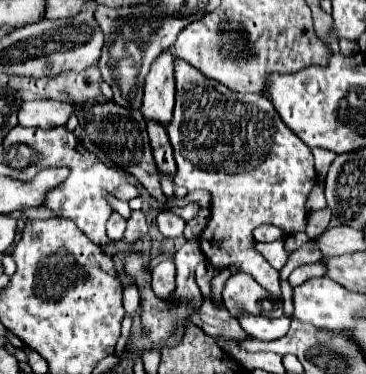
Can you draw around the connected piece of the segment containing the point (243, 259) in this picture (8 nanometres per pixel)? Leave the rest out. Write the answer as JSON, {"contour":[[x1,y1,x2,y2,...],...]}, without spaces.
{"contour":[[175,60,175,80,177,80,177,98,175,114,167,126,171,144,175,146,177,174,173,182,185,188,205,188,213,194,211,200,211,218,205,232,201,234,201,252,215,268,227,268,231,264,239,266,241,272,251,274,265,290,275,298,281,298,279,292,279,272,253,250,253,228,261,224,275,224,287,234,303,232,307,220,305,200,315,186,315,168,313,154,307,144,301,142,279,118,271,100,265,94,241,94,225,88,223,84,205,78,183,60]]}

